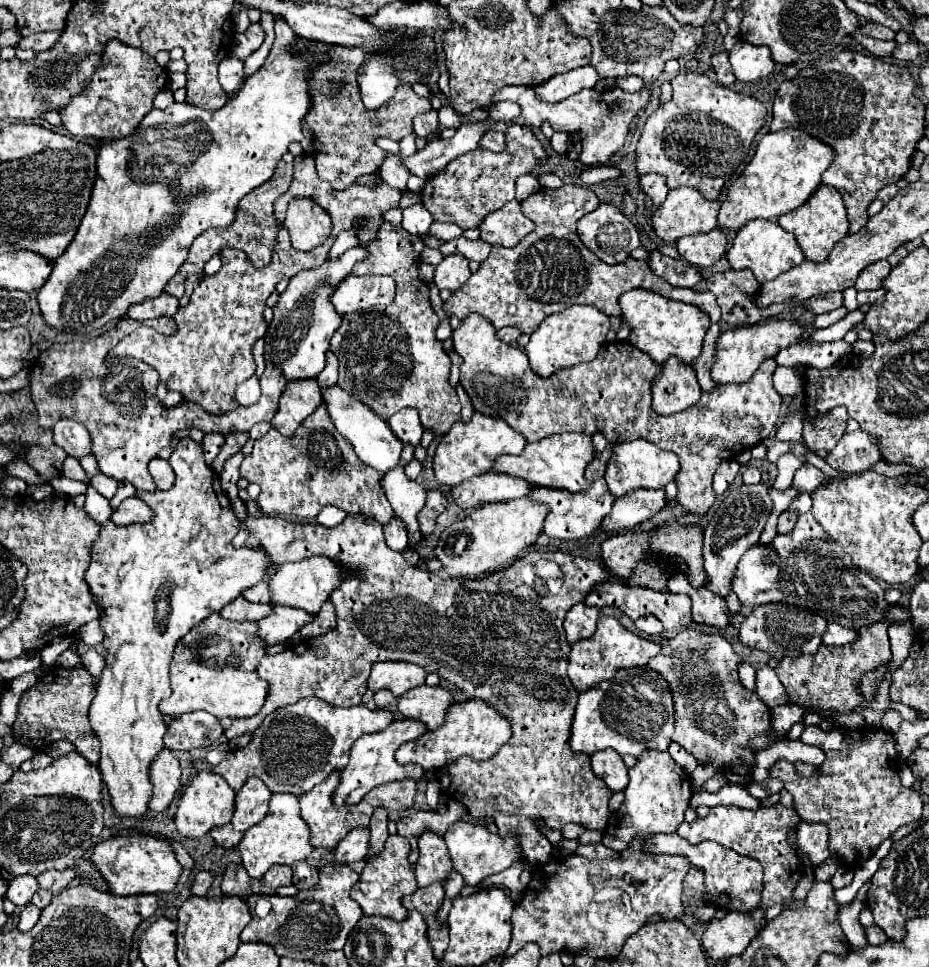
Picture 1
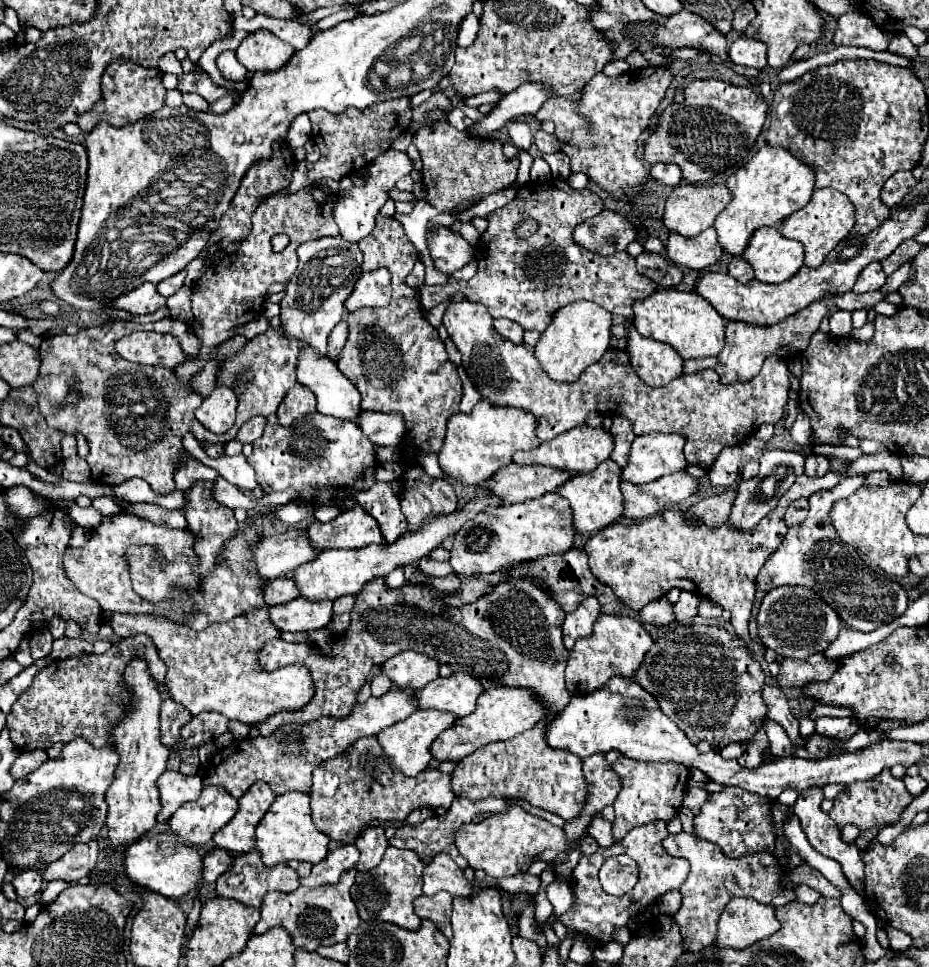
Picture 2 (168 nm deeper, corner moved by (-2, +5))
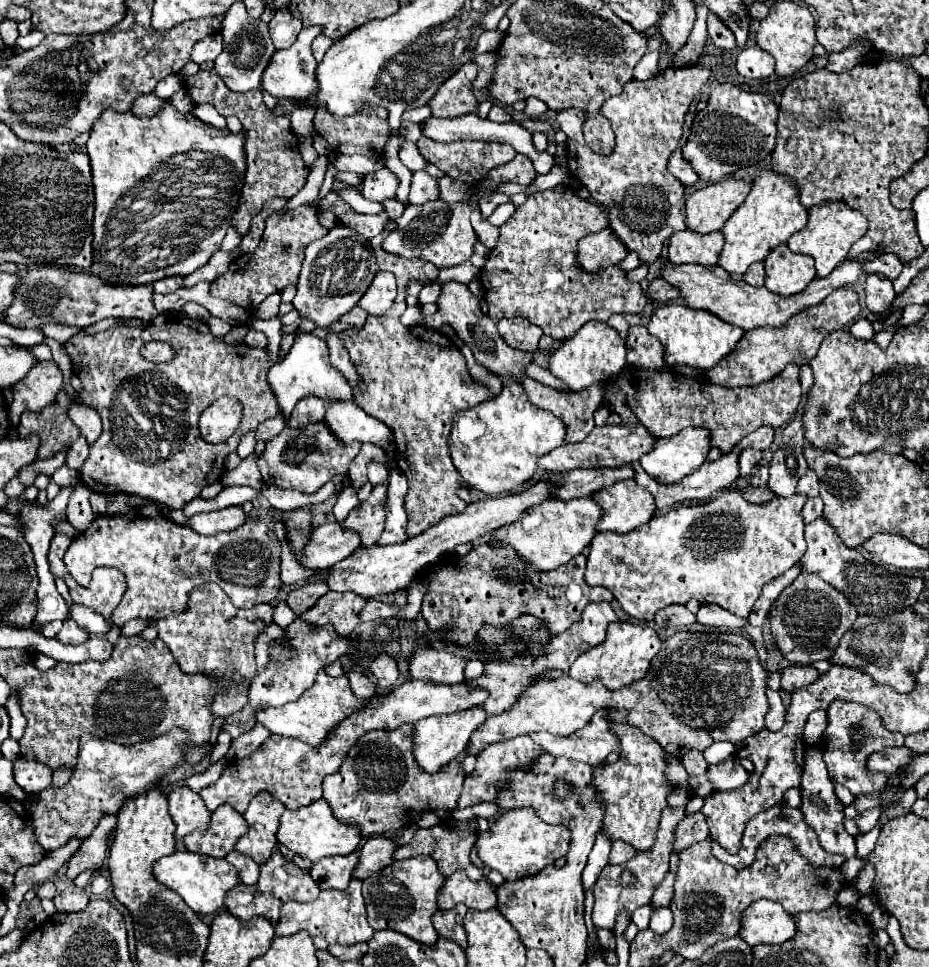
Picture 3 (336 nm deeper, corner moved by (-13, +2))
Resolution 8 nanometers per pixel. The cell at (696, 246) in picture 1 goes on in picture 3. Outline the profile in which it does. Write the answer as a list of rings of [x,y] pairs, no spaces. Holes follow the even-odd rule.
[[[689,230],[675,232],[669,238],[669,260],[673,266],[689,262],[701,266],[715,266],[723,250],[723,242],[725,238],[721,232],[711,234],[695,234]]]

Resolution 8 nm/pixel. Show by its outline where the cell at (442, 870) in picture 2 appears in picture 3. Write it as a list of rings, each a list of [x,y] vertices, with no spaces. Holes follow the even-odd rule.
[[[457,870],[445,878],[445,884],[437,896],[437,904],[439,908],[449,910],[459,902],[471,910],[489,910],[497,906],[497,896],[487,880],[473,882],[467,878],[465,870]]]

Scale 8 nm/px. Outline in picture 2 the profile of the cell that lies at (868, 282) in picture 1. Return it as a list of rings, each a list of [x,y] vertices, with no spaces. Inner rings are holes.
[[[870,263],[858,277],[856,285],[854,285],[854,293],[868,293],[868,291],[878,291],[882,285],[886,283],[886,275],[882,273],[880,263]]]

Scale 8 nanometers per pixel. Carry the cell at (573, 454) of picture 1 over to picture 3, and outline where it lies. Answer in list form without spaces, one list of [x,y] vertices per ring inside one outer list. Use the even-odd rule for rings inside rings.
[[[613,424],[613,426],[601,426],[593,428],[591,434],[577,444],[563,444],[551,454],[545,454],[539,458],[539,468],[545,472],[567,472],[573,468],[619,468],[631,462],[637,462],[643,454],[651,452],[655,438],[643,428],[641,424],[637,426],[623,426],[623,424]]]

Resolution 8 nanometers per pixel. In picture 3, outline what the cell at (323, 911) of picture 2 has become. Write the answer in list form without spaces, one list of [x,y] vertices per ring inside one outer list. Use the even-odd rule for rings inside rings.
[[[353,878],[349,888],[339,892],[339,890],[323,890],[317,900],[313,902],[287,902],[281,908],[281,916],[279,922],[275,924],[275,936],[289,936],[295,934],[299,930],[307,930],[313,938],[313,944],[317,950],[325,950],[329,944],[357,944],[357,942],[367,942],[373,936],[373,928],[367,924],[367,912],[365,912],[365,904],[363,904],[363,896],[361,896],[361,880]]]

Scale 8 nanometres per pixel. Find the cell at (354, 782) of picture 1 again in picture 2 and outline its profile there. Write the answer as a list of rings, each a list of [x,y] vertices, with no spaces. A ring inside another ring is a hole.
[[[432,709],[416,711],[408,719],[400,721],[400,723],[394,723],[394,725],[386,727],[384,731],[380,731],[378,741],[380,741],[382,749],[388,753],[390,761],[396,769],[400,769],[408,777],[416,777],[418,773],[422,773],[428,767],[428,763],[432,759],[430,745],[434,743],[434,739],[444,729],[450,729],[454,723],[456,723],[456,717],[452,713],[442,713],[442,711],[432,711]]]

